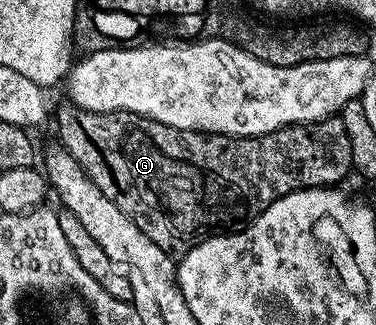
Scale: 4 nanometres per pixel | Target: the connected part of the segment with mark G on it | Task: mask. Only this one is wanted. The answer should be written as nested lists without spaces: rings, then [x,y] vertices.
[[[64,106],[59,108],[58,111],[56,108],[55,111],[55,119],[57,115],[57,131],[61,134],[60,142],[71,153],[71,157],[75,157],[75,161],[79,161],[79,165],[85,170],[87,177],[91,181],[95,181],[95,185],[99,185],[99,189],[103,193],[107,193],[107,197],[111,197],[111,201],[115,201],[115,205],[119,205],[119,209],[123,213],[127,213],[127,217],[131,217],[131,221],[135,221],[135,225],[139,225],[139,229],[143,233],[147,233],[147,237],[151,237],[151,241],[155,241],[155,245],[159,245],[159,249],[170,253],[184,253],[190,251],[195,245],[202,243],[204,239],[240,231],[242,227],[248,227],[254,219],[258,219],[276,199],[283,198],[287,193],[302,191],[304,187],[341,185],[341,182],[345,179],[345,174],[350,174],[353,171],[351,141],[347,141],[347,129],[343,129],[343,121],[340,117],[322,119],[320,123],[280,127],[278,131],[272,131],[266,135],[234,137],[231,135],[210,134],[201,140],[200,158],[192,160],[187,158],[185,154],[177,157],[179,151],[173,151],[173,149],[177,149],[173,143],[167,143],[167,145],[163,143],[163,124],[159,121],[144,119],[142,115],[136,115],[130,111],[85,111],[82,107]]]

